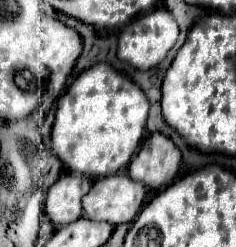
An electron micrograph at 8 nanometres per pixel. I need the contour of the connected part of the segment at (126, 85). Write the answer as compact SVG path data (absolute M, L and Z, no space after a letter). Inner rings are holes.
M94 64L58 98L52 126L52 150L70 172L92 176L92 180L116 174L126 170L132 154L138 150L146 130L146 118L148 98L142 88L110 64Z

